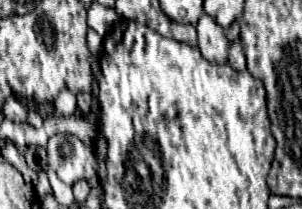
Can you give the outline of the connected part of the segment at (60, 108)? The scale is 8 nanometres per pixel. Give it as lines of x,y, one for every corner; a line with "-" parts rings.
62,90
54,100
54,112
66,118
66,116
72,116
74,110
76,110
76,96
70,90

